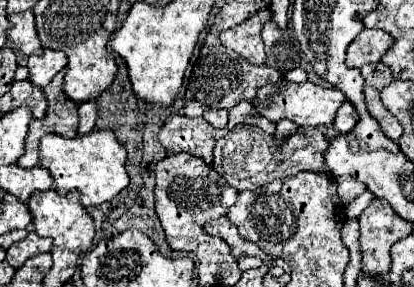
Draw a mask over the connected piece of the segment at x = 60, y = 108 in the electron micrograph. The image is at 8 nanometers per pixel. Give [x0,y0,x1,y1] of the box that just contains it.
[16,69,78,169]

